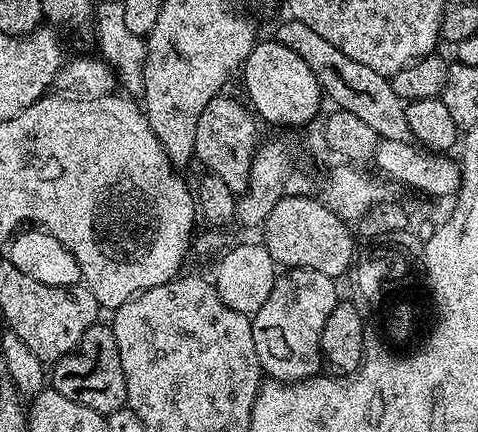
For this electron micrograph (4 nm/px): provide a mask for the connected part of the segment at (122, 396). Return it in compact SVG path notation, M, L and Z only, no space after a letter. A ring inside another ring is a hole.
M109 323L92 325L78 347L56 361L52 368L52 387L64 394L64 398L72 398L72 402L80 402L103 414L127 407L124 366L120 366L120 346L116 346L116 334Z

